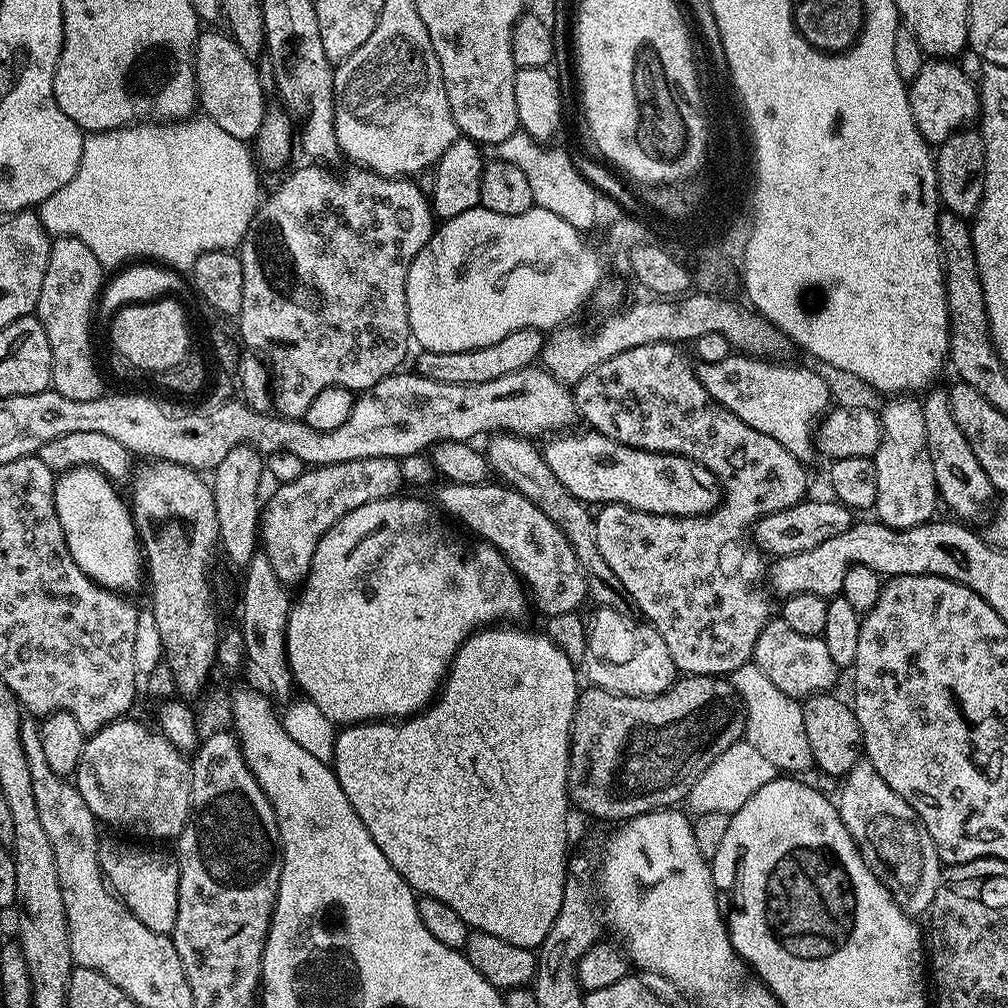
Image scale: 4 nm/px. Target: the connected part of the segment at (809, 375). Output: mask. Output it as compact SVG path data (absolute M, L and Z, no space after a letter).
M733 354L722 362L713 364L700 364L696 368L696 376L706 386L706 394L714 398L726 410L733 412L746 426L754 426L762 434L774 438L781 446L786 446L794 458L801 462L808 462L812 455L817 455L818 444L814 437L818 432L818 425L824 419L830 408L830 395L828 384L819 371L811 372L808 368L799 368L793 362L781 362L779 360L761 360L759 356L747 354Z

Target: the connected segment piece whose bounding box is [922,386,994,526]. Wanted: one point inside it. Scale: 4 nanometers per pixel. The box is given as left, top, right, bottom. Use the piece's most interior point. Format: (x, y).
(961, 484)

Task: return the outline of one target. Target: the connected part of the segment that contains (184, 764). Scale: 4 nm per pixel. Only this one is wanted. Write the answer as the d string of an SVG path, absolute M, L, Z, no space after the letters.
M121 718L87 737L80 765L74 773L76 788L86 798L101 825L121 828L148 840L175 841L188 821L192 793L192 766L189 757L179 752L155 727L147 728L133 718Z

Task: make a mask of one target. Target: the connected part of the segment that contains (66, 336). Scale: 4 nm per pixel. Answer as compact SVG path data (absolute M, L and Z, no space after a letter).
M57 236L52 241L50 262L46 262L46 278L42 278L42 294L35 315L46 330L52 355L51 387L74 402L90 402L105 395L104 380L96 369L92 353L92 311L98 308L106 284L106 269L86 243L76 236Z

